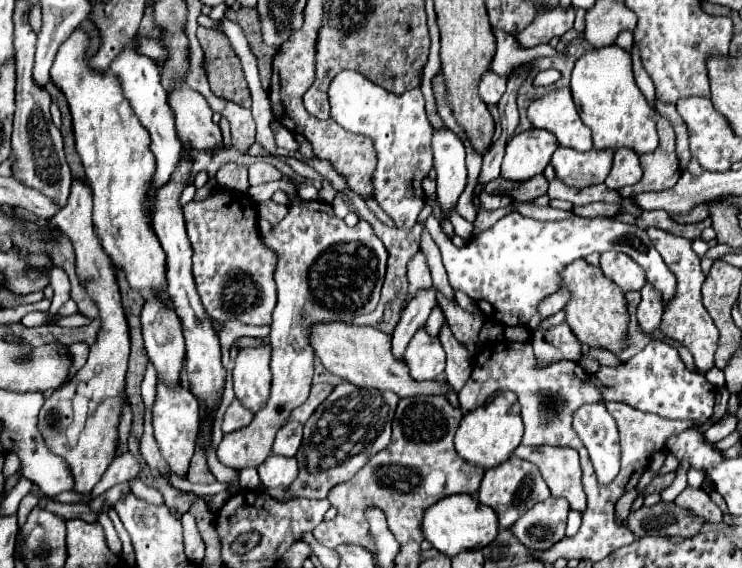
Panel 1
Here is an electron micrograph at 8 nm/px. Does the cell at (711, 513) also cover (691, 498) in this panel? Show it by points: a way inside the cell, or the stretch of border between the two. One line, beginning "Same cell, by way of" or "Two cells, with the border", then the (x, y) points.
Same cell, by way of (699, 510)

